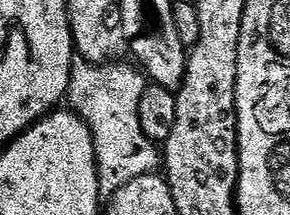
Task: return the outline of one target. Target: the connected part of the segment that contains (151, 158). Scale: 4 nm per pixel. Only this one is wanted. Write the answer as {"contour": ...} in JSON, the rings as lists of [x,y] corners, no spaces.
{"contour":[[[77,63],[69,75],[67,105],[91,131],[102,198],[111,199],[127,183],[158,172],[163,157],[139,127],[139,99],[147,78],[140,68],[114,63]]]}

